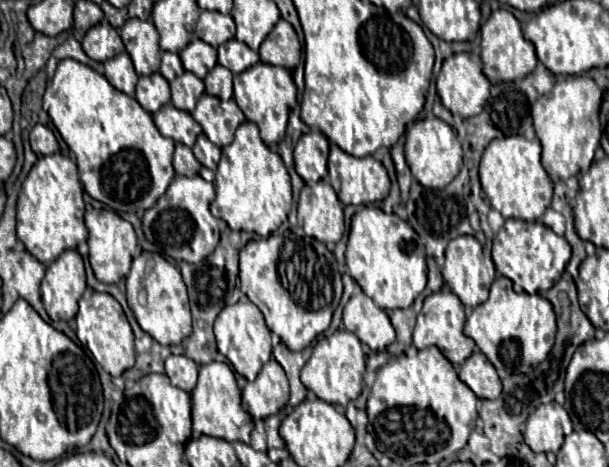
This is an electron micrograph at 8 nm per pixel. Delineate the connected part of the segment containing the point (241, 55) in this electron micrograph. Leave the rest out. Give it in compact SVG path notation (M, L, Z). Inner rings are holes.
M228 40L218 49L218 64L228 68L232 74L244 72L244 68L250 68L252 64L260 62L258 52L248 48L248 44L240 44L238 40Z

